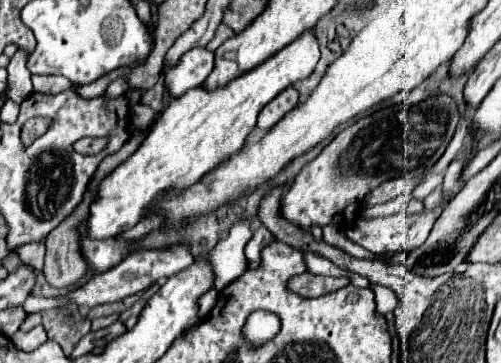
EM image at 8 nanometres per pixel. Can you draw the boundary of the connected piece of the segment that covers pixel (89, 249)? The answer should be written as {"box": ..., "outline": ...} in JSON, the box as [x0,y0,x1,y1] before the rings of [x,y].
{"box":[79,222,125,272],"outline":[[[85,222],[79,226],[79,234],[81,234],[81,248],[83,248],[83,256],[87,258],[87,262],[97,270],[97,272],[105,272],[109,268],[113,268],[117,262],[121,262],[125,246],[123,242],[115,242],[113,238],[109,240],[99,240],[93,242],[87,238],[85,232]]]}

